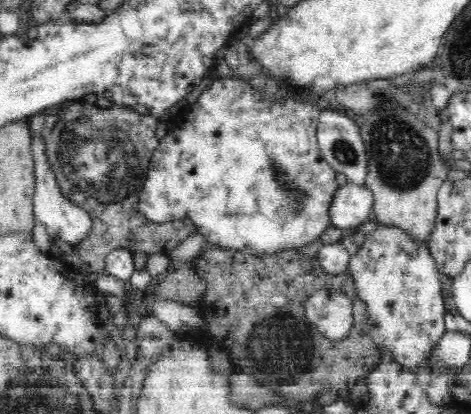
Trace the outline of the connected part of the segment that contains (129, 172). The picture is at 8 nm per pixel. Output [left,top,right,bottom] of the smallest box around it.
[44,104,197,270]

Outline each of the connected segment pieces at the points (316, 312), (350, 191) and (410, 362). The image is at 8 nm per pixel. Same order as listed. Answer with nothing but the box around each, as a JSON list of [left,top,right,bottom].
[[305,290,354,340],[328,181,373,229],[347,222,448,374]]

